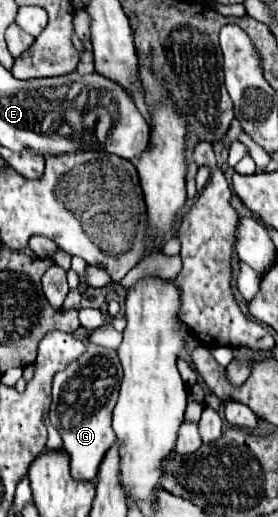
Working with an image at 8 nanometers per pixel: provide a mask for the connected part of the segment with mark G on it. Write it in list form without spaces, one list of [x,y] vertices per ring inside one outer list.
[[[89,344],[87,352],[79,360],[71,362],[63,372],[55,374],[49,418],[63,438],[63,448],[69,454],[71,476],[75,480],[95,480],[103,454],[107,454],[107,450],[115,444],[111,412],[119,396],[121,378],[123,368],[119,364],[117,352],[95,344]]]

